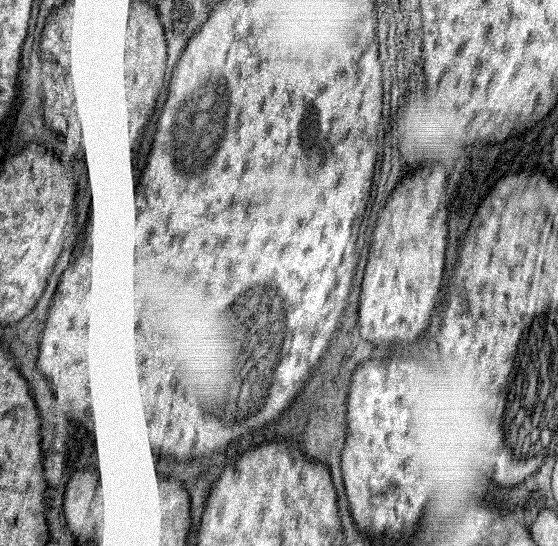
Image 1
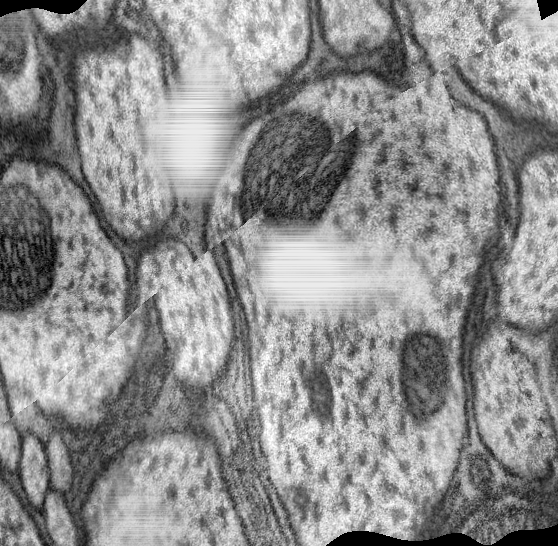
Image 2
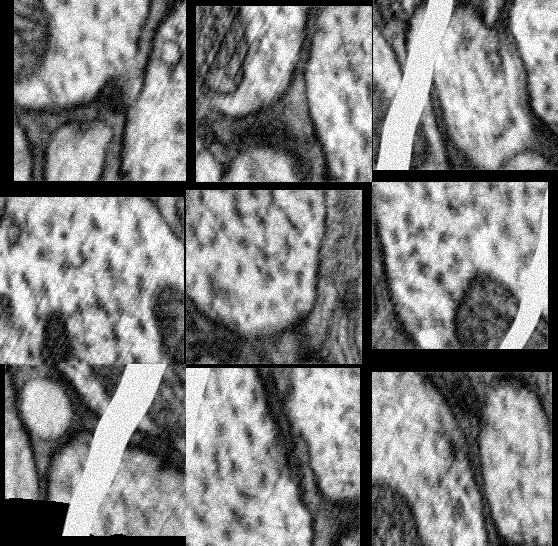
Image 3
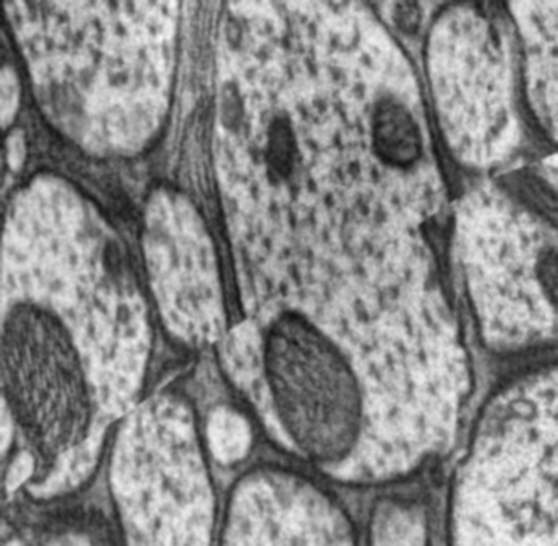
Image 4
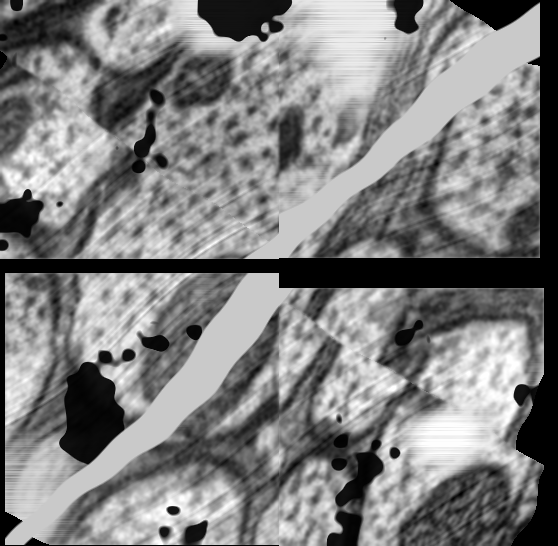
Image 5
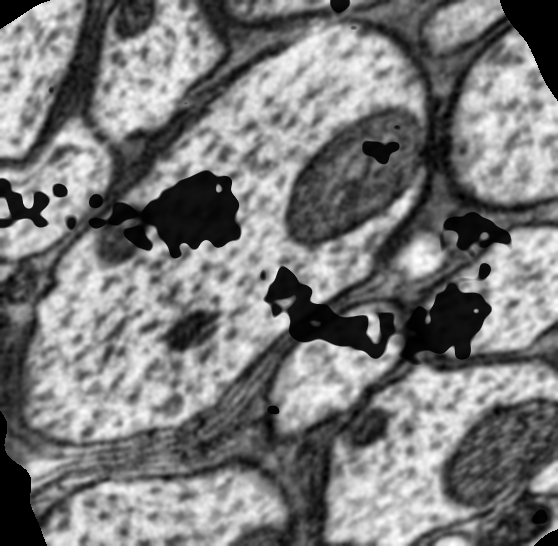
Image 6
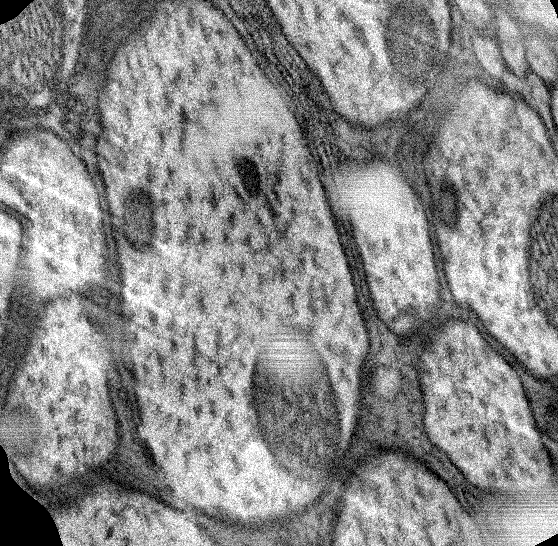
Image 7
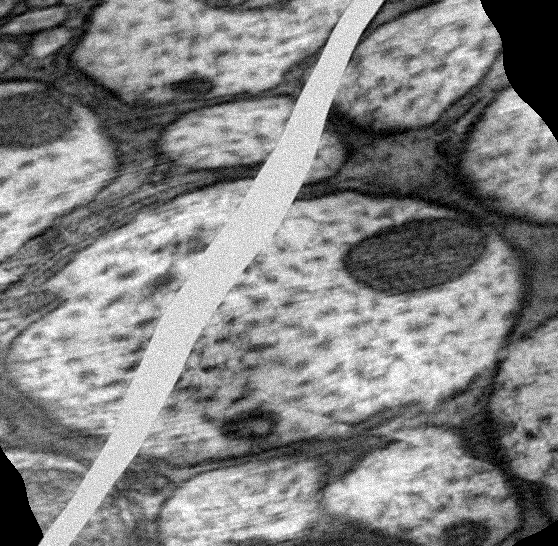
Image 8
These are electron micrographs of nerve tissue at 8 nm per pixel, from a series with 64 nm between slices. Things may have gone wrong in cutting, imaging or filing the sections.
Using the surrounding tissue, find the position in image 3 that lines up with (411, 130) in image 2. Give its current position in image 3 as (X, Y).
(94, 12)

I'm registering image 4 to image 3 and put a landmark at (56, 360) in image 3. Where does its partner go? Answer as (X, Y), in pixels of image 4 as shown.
(282, 156)

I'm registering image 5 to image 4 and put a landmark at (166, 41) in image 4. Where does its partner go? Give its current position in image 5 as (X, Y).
(466, 118)

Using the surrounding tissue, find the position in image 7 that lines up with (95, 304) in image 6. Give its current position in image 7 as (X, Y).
(144, 142)

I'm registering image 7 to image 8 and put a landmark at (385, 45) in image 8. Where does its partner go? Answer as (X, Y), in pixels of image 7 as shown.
(503, 384)

